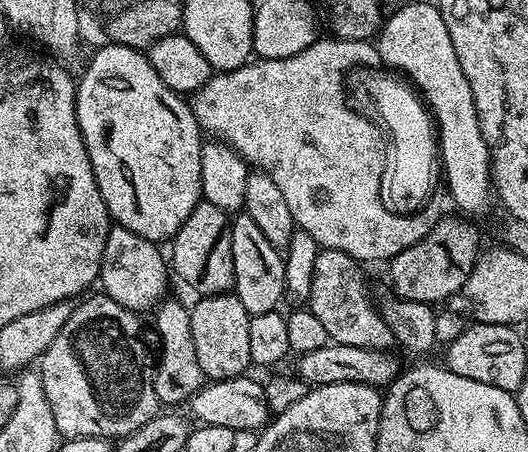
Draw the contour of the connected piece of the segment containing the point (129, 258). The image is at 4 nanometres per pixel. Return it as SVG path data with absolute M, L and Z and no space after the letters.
M114 224L107 235L107 247L103 247L101 260L101 276L104 296L115 299L132 313L144 314L144 309L156 310L166 300L171 281L171 269L167 257L160 253L158 246L152 241L143 239L143 235L135 235L135 231L127 231L122 225Z

